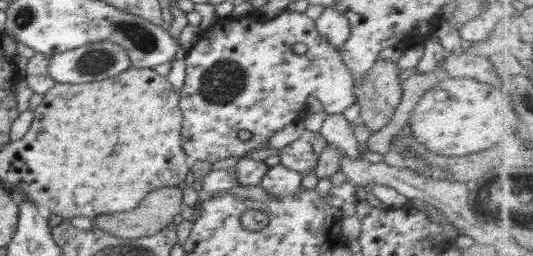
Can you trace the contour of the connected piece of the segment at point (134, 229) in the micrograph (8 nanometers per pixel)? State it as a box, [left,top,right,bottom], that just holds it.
[93,185,185,239]

